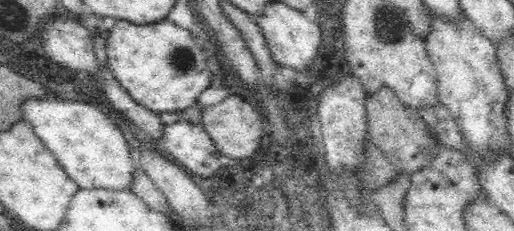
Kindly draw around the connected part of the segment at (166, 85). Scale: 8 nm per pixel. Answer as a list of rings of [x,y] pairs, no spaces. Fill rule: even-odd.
[[[169,18],[149,26],[137,26],[127,20],[117,20],[107,38],[107,58],[117,82],[141,106],[163,112],[185,112],[193,108],[199,96],[211,88],[213,72],[207,64],[207,54],[195,40],[195,32],[187,32]]]

